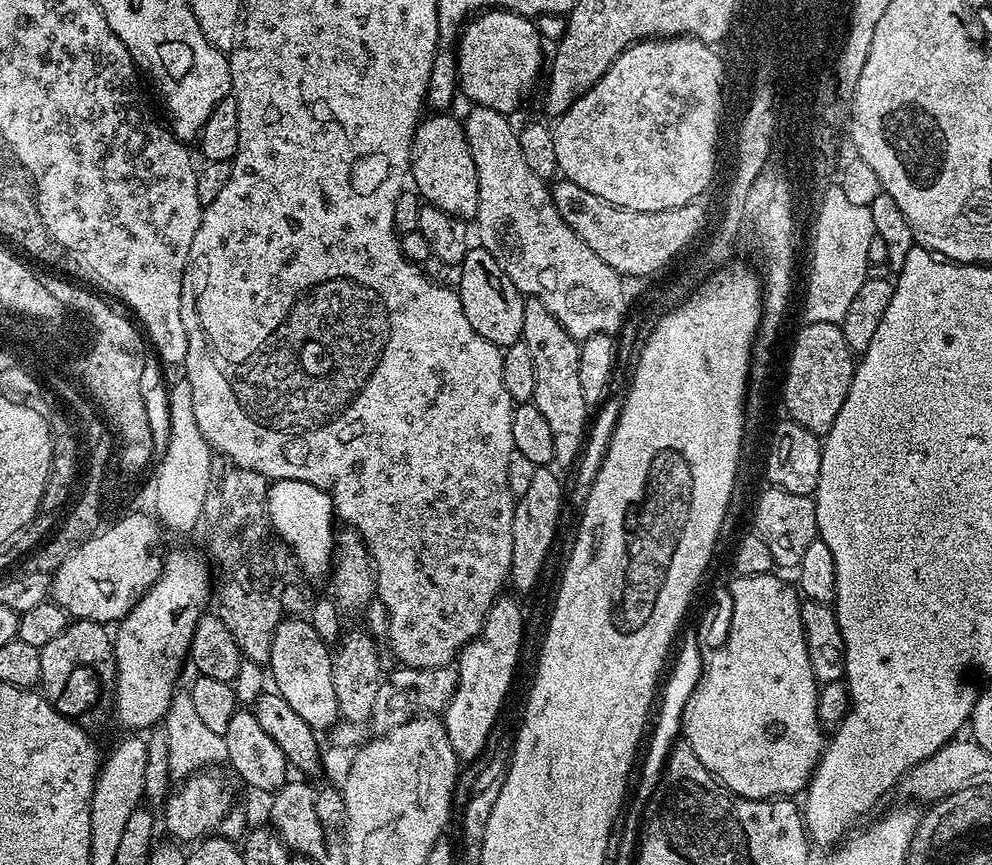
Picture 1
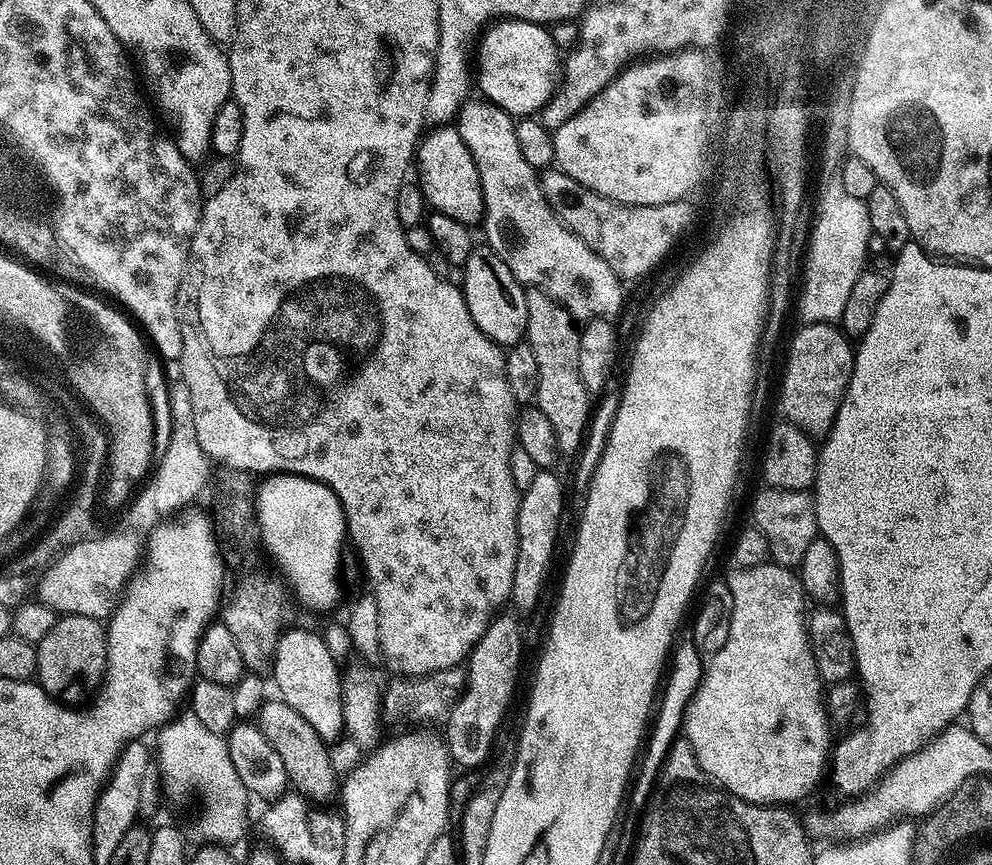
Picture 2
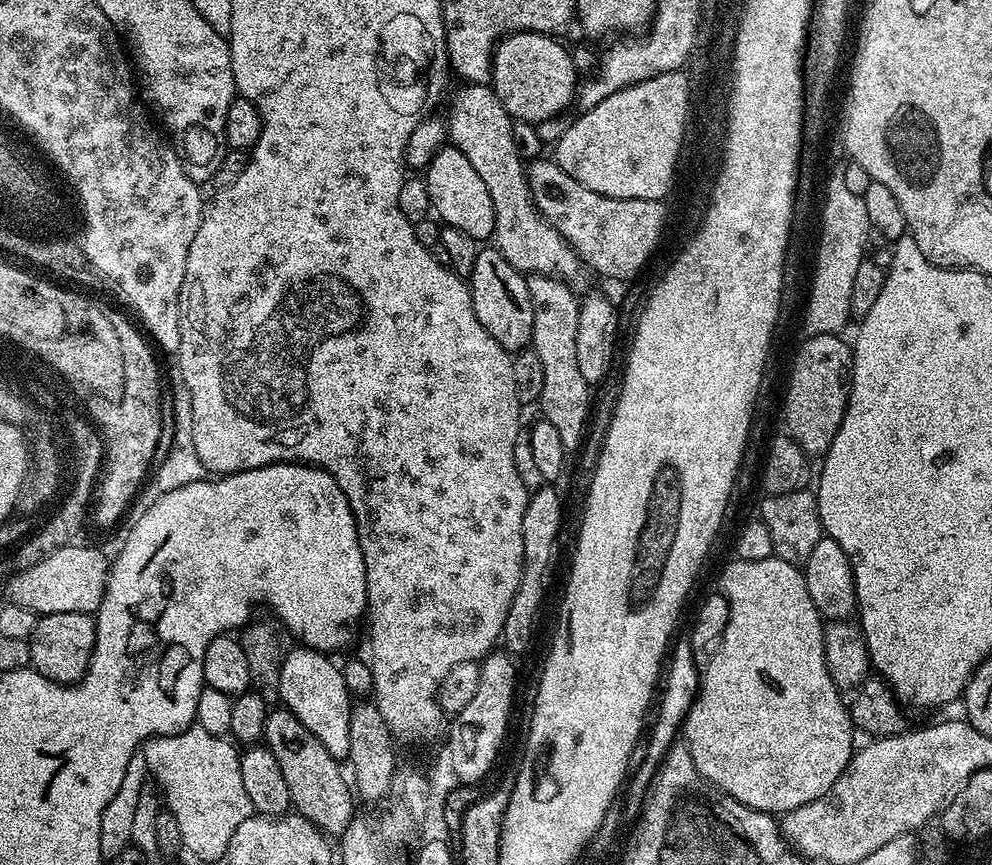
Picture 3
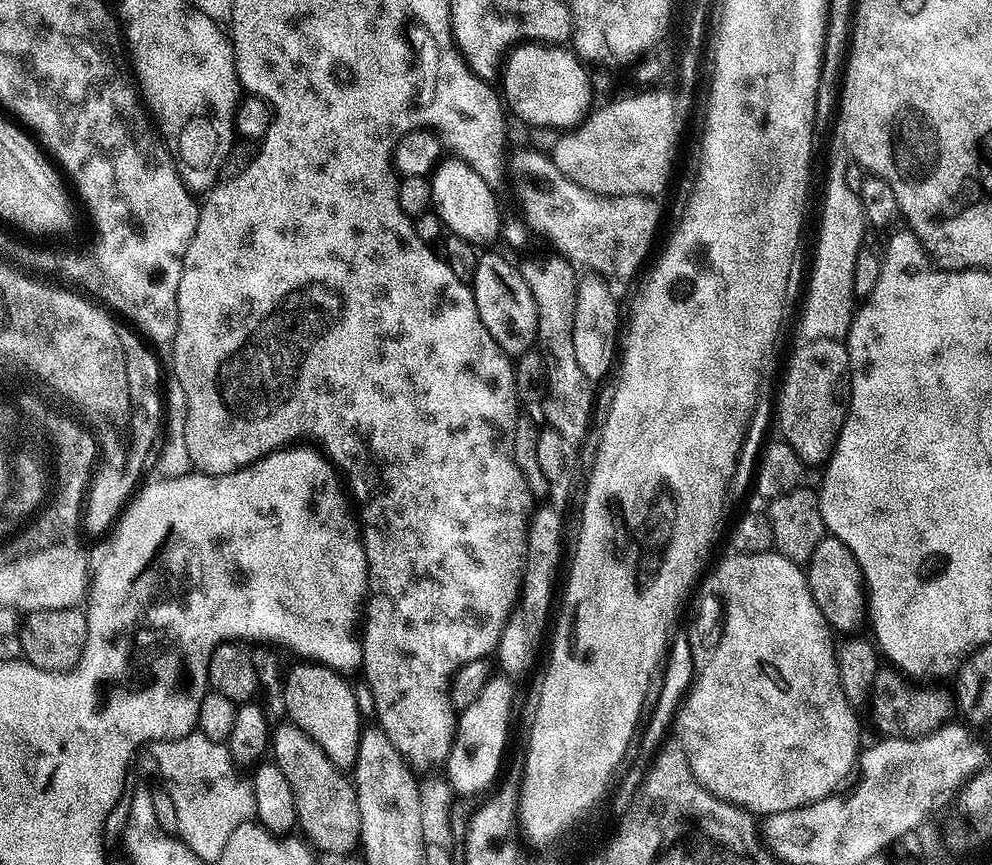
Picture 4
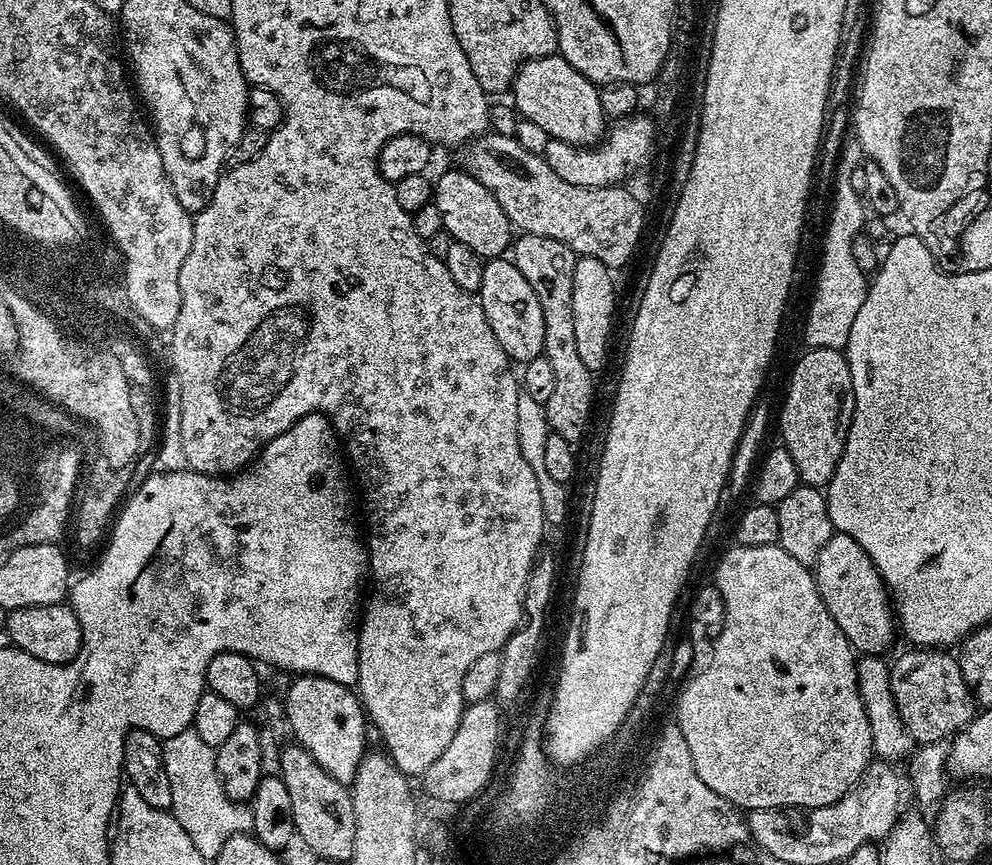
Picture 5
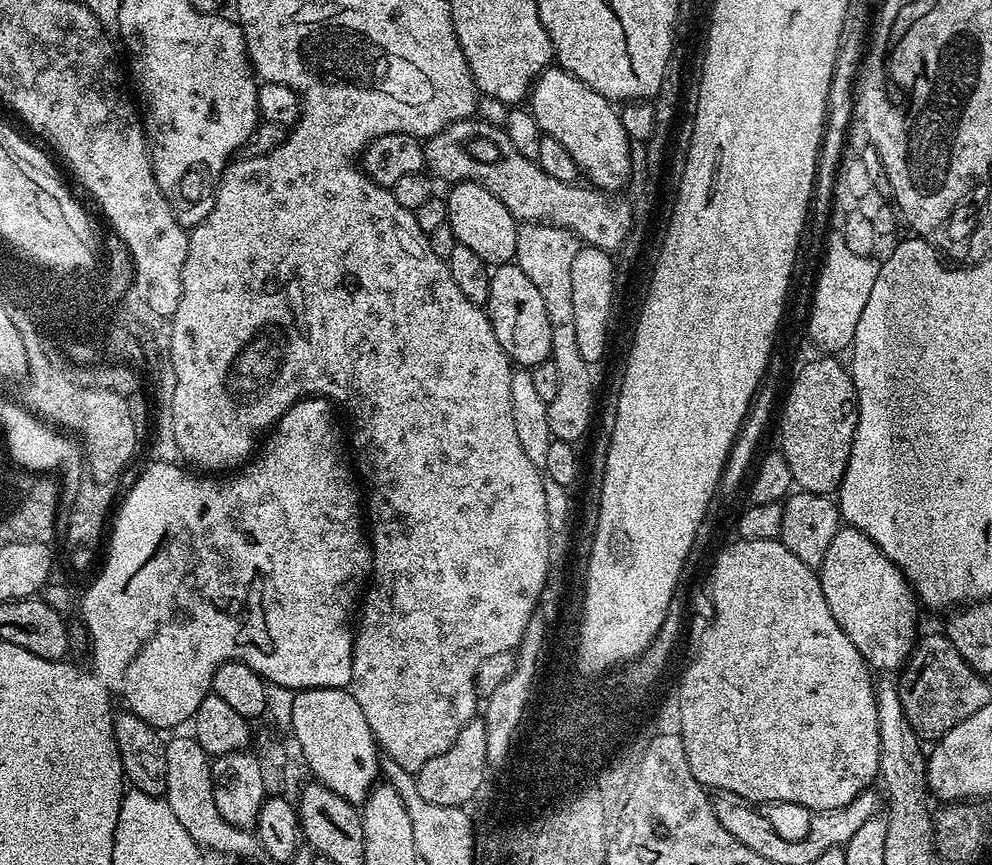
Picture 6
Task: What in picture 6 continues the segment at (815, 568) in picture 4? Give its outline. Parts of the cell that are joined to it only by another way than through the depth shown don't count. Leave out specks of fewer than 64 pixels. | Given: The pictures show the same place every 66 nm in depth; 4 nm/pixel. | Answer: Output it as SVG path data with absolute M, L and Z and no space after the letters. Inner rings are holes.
M842 526L838 534L834 534L834 542L826 549L826 558L822 558L818 569L822 594L826 598L826 606L830 606L830 614L834 614L834 622L842 626L846 638L858 646L858 654L868 663L869 669L880 674L892 674L903 669L916 647L918 631L916 632L916 608L918 601L912 591L911 584L900 573L897 564L890 562L882 550L866 534L856 528Z

